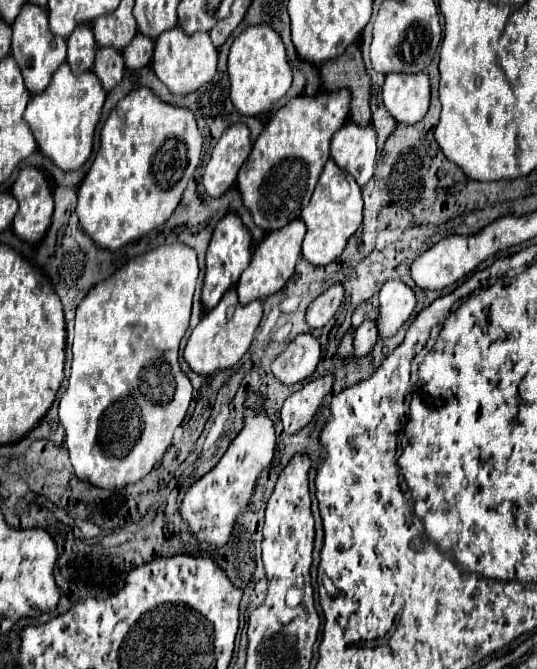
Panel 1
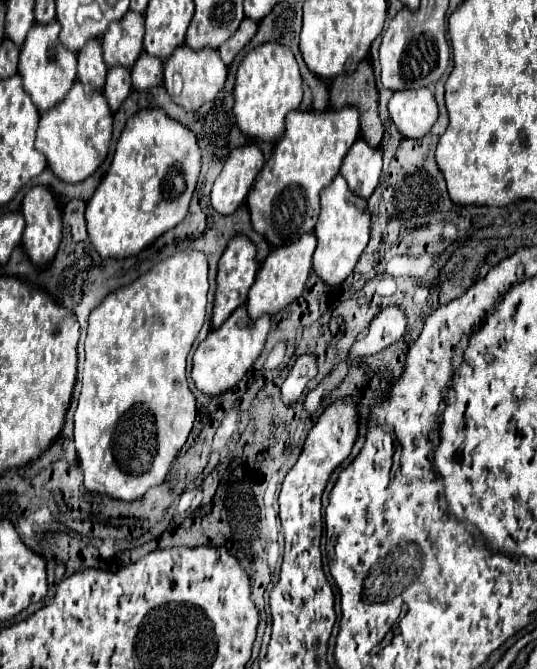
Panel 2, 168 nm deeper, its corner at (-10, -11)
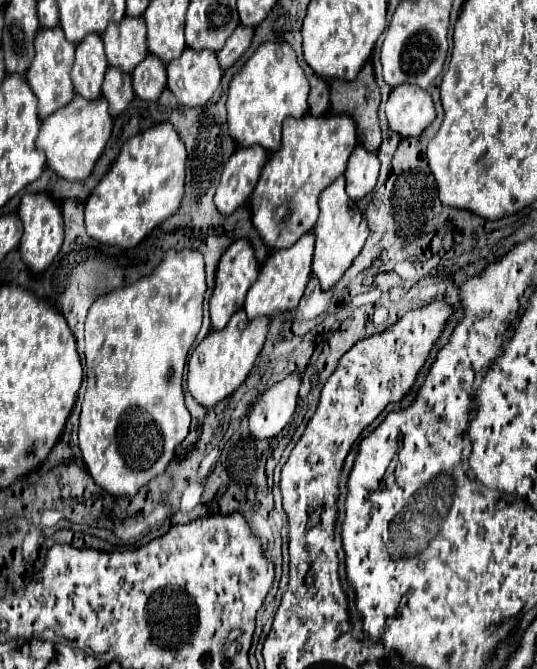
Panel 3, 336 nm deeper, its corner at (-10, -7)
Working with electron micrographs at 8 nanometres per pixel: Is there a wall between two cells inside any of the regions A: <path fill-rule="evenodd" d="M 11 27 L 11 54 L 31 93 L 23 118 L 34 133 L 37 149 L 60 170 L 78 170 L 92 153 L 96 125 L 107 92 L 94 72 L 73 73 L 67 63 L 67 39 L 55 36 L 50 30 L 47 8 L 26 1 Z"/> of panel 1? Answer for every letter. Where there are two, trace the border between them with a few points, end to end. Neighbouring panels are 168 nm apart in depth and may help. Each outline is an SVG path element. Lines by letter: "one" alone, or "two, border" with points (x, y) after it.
A: two, border (66, 61), (55, 70), (49, 83), (40, 93), (31, 95)

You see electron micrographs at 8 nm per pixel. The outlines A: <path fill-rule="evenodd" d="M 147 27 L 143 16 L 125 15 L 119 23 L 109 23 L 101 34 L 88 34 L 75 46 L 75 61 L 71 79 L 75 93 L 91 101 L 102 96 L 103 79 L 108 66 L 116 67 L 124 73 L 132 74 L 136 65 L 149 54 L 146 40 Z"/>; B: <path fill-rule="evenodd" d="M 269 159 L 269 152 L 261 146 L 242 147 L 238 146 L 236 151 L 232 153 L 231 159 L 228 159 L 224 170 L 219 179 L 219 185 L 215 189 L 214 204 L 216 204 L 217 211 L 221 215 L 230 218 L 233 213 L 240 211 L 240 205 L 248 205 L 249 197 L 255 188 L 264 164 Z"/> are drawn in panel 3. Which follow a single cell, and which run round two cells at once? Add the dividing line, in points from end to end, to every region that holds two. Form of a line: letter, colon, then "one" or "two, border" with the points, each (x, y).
A: two, border (101, 34), (100, 41), (108, 65)
B: one

